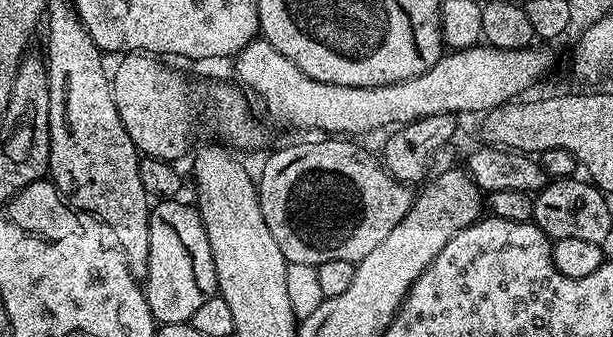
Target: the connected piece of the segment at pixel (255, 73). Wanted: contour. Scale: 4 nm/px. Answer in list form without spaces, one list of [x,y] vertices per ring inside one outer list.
[[[255,37],[244,50],[239,51],[236,58],[233,60],[234,71],[238,74],[237,82],[241,84],[247,92],[255,91],[262,98],[262,103],[266,106],[266,111],[278,123],[286,123],[290,127],[303,127],[306,131],[318,131],[314,133],[325,133],[330,137],[362,137],[365,131],[378,131],[381,127],[386,127],[389,123],[398,123],[394,125],[405,125],[407,123],[415,123],[416,120],[424,115],[439,115],[440,113],[448,113],[454,115],[458,111],[482,111],[481,113],[489,113],[496,107],[504,107],[508,103],[513,103],[525,93],[529,87],[534,87],[546,74],[550,71],[550,66],[553,65],[554,59],[546,51],[541,51],[538,45],[531,45],[520,49],[496,49],[489,45],[475,45],[473,47],[465,47],[462,51],[451,50],[449,53],[443,54],[440,61],[436,61],[436,65],[432,65],[432,69],[428,69],[428,73],[420,73],[420,77],[412,77],[408,81],[400,81],[393,83],[387,87],[349,87],[348,85],[332,85],[324,81],[316,81],[312,77],[308,77],[300,69],[296,69],[296,65],[292,65],[292,61],[288,61],[288,57],[284,57],[278,50],[270,44],[267,39]]]

